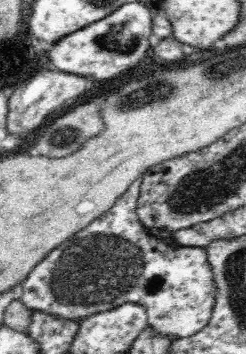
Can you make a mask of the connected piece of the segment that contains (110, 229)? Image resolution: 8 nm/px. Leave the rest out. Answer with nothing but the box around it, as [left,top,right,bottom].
[18,177,214,338]

